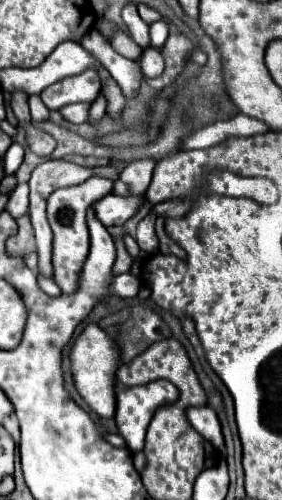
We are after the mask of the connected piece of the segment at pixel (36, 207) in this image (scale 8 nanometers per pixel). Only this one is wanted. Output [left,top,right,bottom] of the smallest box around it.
[28,159,118,277]

